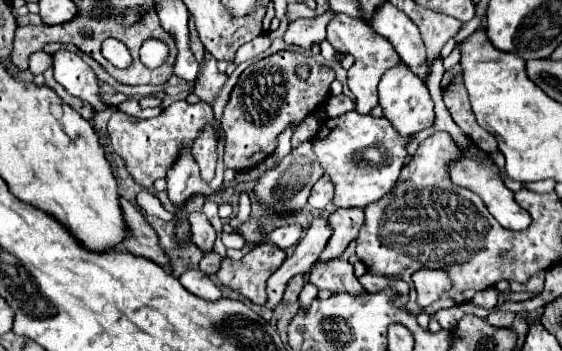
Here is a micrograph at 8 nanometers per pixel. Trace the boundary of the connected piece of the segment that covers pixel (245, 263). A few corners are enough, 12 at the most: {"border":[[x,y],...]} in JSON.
{"border":[[257,242],[223,258],[217,280],[265,306],[267,278],[287,254]]}

